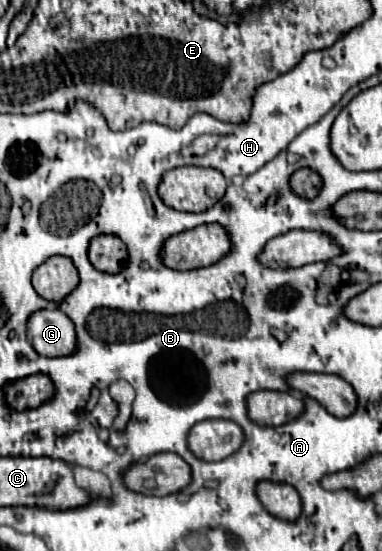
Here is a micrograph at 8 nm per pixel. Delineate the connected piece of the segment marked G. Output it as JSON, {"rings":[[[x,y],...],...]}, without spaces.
{"rings":[[[59,307],[33,313],[27,321],[27,339],[43,357],[61,357],[75,351],[73,321]]]}

